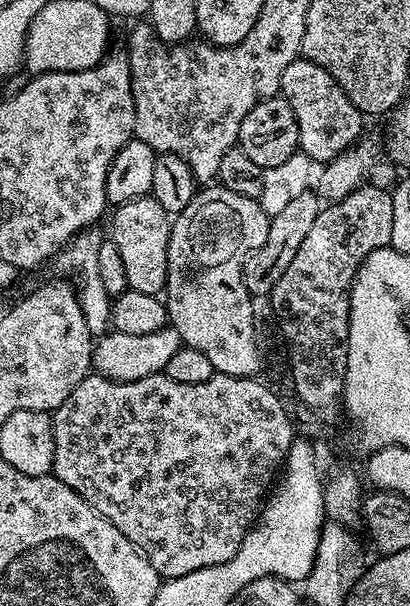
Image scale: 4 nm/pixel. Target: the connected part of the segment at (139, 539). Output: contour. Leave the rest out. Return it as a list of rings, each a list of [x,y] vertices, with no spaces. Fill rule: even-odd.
[[[89,374],[51,416],[55,443],[53,474],[58,480],[65,482],[65,486],[72,488],[78,496],[85,498],[85,502],[89,502],[93,510],[109,518],[109,522],[113,522],[113,526],[117,526],[117,530],[121,530],[121,534],[125,534],[125,538],[129,538],[131,544],[138,546],[143,557],[151,563],[153,570],[157,570],[160,578],[172,580],[178,576],[193,574],[193,570],[229,562],[229,558],[237,554],[245,534],[255,523],[269,489],[276,483],[283,461],[286,460],[292,444],[297,439],[286,406],[279,401],[278,394],[273,389],[266,388],[261,381],[262,379],[249,376],[216,374],[209,378],[209,382],[196,382],[193,386],[189,386],[189,382],[173,382],[173,378],[162,374],[137,378],[133,382],[121,382],[111,380],[107,376]]]

